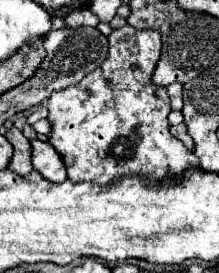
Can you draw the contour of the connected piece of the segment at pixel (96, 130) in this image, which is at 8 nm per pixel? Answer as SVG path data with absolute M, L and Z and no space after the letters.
M124 26L120 30L114 30L110 36L110 52L104 64L90 72L86 78L80 80L76 86L68 86L64 90L52 92L48 100L48 122L50 122L50 134L48 142L58 154L62 156L62 162L66 166L68 178L72 182L94 182L100 186L106 186L110 180L126 174L136 174L142 178L148 178L146 182L156 186L156 182L162 182L166 178L176 178L176 174L182 174L188 166L196 166L198 158L186 150L180 140L172 138L168 114L170 114L170 98L166 94L166 88L152 84L152 72L156 68L156 62L160 58L160 32L148 28L148 30L136 30L132 26Z

